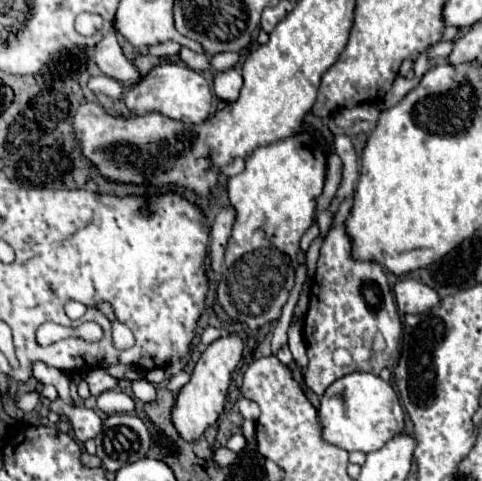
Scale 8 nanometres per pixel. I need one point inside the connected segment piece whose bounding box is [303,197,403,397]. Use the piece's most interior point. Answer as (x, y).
(352, 324)

